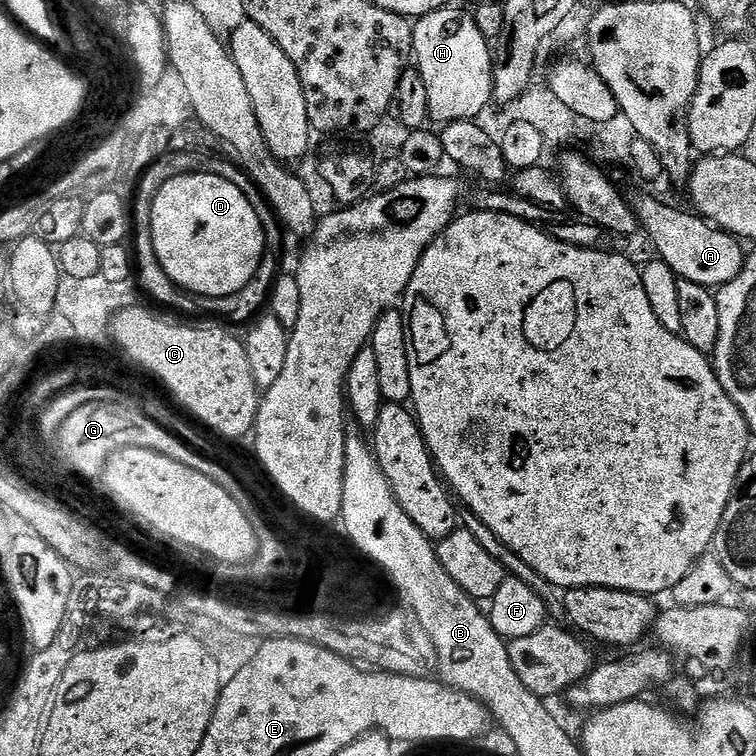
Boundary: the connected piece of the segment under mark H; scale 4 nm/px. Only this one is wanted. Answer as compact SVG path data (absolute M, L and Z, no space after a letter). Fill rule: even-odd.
M449 6L419 17L412 26L412 51L415 71L419 72L422 82L426 82L428 115L433 121L437 120L437 125L443 126L455 120L476 120L479 112L487 104L493 103L494 48L484 37L482 30L478 30L478 22L471 11L463 12L460 8Z

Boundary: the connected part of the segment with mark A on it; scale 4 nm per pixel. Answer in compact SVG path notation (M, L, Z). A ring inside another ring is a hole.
M640 196L634 200L636 218L640 227L652 239L656 247L655 255L674 270L674 274L682 280L698 282L698 286L706 286L719 290L728 284L744 269L746 248L731 232L716 227L695 211L679 212L652 196Z

